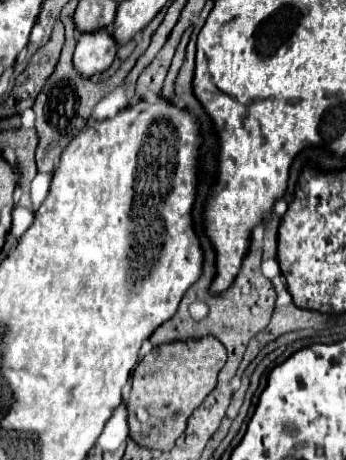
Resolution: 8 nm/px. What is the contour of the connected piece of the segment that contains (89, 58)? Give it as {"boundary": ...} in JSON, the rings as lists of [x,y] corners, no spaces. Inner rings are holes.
{"boundary":[[[107,29],[89,31],[81,33],[77,39],[73,63],[81,75],[93,77],[97,73],[103,73],[113,63],[115,53],[117,43],[113,43],[113,37],[109,35]]]}

